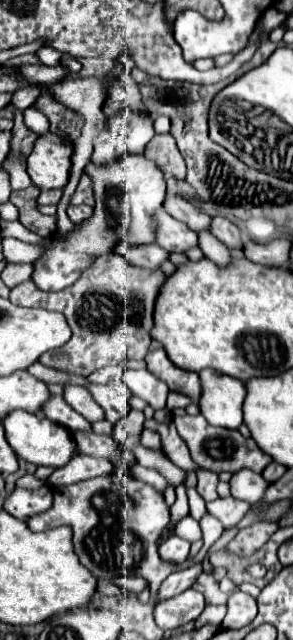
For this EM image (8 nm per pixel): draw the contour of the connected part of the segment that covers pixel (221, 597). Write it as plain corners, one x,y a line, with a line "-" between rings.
203,572
193,587
204,594
206,606
226,606
227,597
220,591
219,583
212,574

